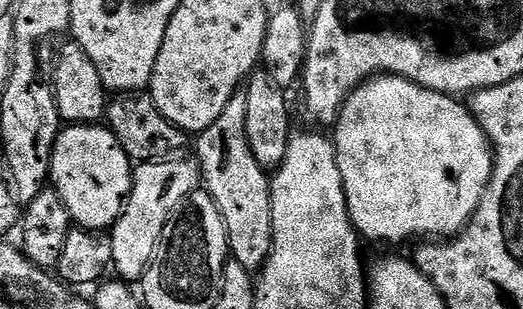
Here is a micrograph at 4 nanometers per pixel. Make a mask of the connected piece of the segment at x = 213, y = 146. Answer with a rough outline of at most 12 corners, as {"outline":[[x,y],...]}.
{"outline":[[247,94],[196,137],[199,180],[248,272],[273,245],[271,176],[247,142]]}

